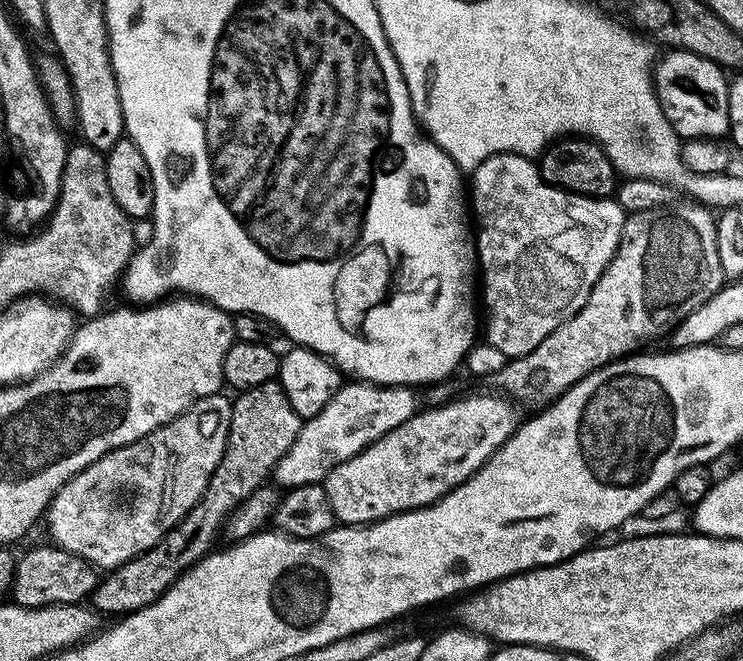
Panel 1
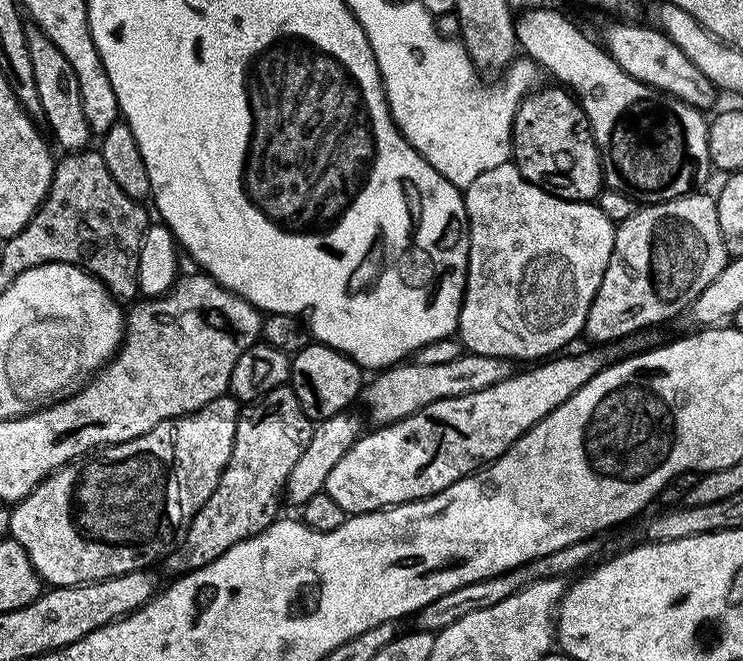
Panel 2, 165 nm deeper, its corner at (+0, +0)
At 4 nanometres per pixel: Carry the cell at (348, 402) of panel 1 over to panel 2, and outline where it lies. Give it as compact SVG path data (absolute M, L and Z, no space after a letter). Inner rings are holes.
M463 354L452 362L422 365L417 362L401 362L385 368L367 381L362 392L363 403L368 403L368 416L376 426L393 424L402 418L421 412L434 402L442 402L446 398L474 394L478 390L486 390L486 386L494 386L514 373L511 360L494 358L493 356L474 356Z

